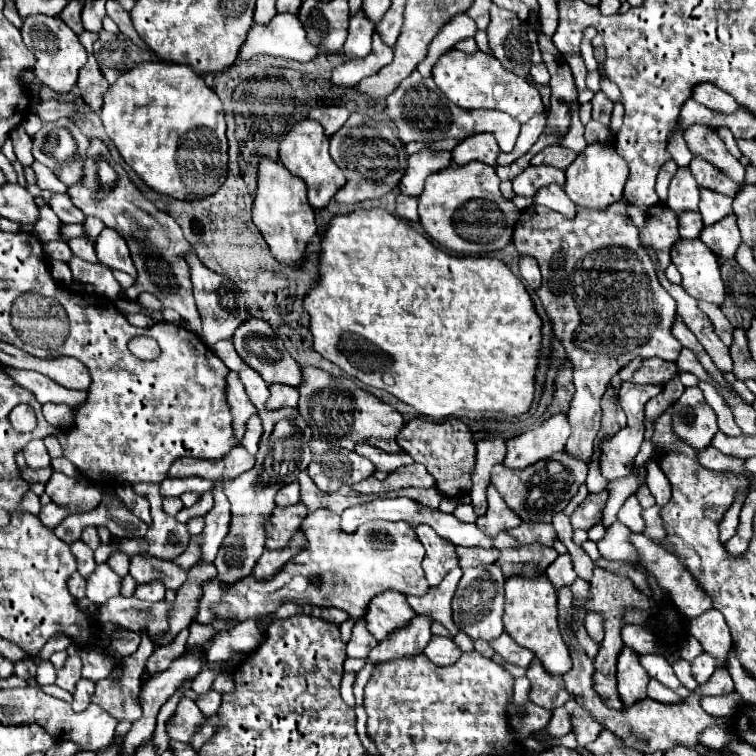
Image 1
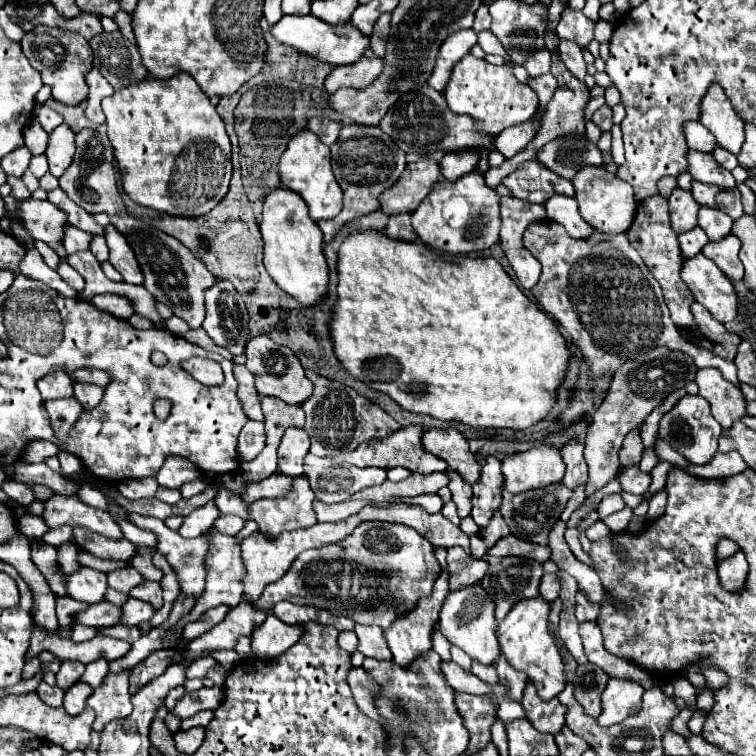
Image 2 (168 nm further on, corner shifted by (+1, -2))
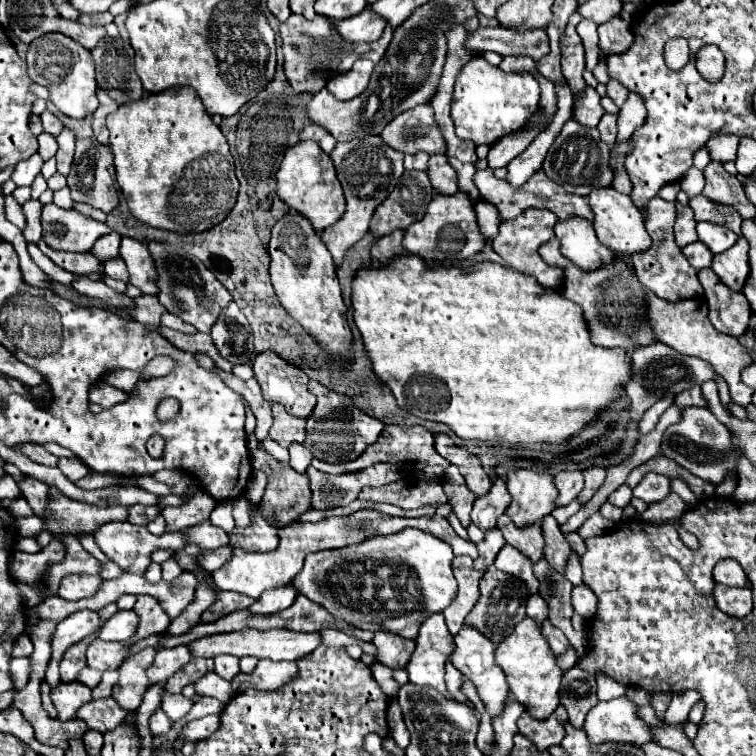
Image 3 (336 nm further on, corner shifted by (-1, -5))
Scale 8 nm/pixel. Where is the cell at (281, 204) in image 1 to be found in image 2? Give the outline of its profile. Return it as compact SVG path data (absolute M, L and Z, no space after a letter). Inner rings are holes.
M275 189L263 207L261 217L261 235L263 235L263 263L267 273L273 277L279 289L297 299L303 307L313 307L327 297L329 267L323 257L323 233L319 225L309 217L305 201L287 189Z

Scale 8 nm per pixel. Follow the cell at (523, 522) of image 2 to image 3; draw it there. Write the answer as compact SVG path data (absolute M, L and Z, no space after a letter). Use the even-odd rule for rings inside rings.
M503 514L497 520L497 528L503 532L503 538L507 540L507 544L519 548L533 562L543 558L545 540L543 540L543 530L541 530L541 520L527 528L527 526L517 526L507 514Z

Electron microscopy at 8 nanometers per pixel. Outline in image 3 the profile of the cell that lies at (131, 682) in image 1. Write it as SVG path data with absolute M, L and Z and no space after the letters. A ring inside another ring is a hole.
M109 696L109 698L99 698L83 704L83 708L79 708L79 716L75 718L85 720L91 730L107 732L115 728L115 724L121 724L125 716L127 712L119 706L119 702L113 696Z

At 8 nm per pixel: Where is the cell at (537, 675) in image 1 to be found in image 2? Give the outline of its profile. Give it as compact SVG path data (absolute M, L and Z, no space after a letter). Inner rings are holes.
M527 683L525 695L523 695L523 709L525 709L525 717L527 721L541 733L559 733L563 729L563 721L565 721L565 711L567 707L559 703L559 699L551 699L551 701L541 701L541 697L537 695L537 691L533 689L533 683Z

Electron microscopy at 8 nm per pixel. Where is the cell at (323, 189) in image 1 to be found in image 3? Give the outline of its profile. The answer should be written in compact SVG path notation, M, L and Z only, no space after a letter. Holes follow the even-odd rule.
M301 140L287 148L277 170L277 194L289 208L295 208L299 214L307 216L317 232L335 224L345 212L345 196L335 176L333 162L329 154L325 154L313 140Z

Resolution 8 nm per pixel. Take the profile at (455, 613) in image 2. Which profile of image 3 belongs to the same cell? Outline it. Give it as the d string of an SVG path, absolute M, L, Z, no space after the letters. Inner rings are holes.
M463 624L463 628L453 636L453 642L455 642L455 650L453 650L451 662L467 678L475 680L475 686L479 688L479 696L483 696L487 712L491 716L499 716L499 712L503 710L505 698L509 694L509 686L505 680L505 672L495 664L495 644L485 634L481 634L475 626L469 626L469 624Z

